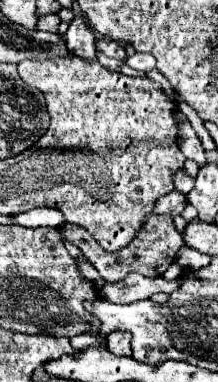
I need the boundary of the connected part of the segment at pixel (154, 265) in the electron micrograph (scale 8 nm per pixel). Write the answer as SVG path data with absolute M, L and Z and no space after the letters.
M153 213L149 215L149 221L141 227L141 231L137 233L137 237L131 241L131 245L125 247L125 249L121 249L121 251L117 251L117 253L103 251L85 229L79 229L75 225L69 225L69 223L65 223L65 237L75 247L81 249L81 253L85 255L85 259L109 283L121 281L129 273L139 273L139 275L145 275L145 277L159 277L159 275L163 275L167 271L167 267L175 261L177 251L183 247L183 239L177 233L177 229L173 227L173 219L167 217L167 215L153 215Z

